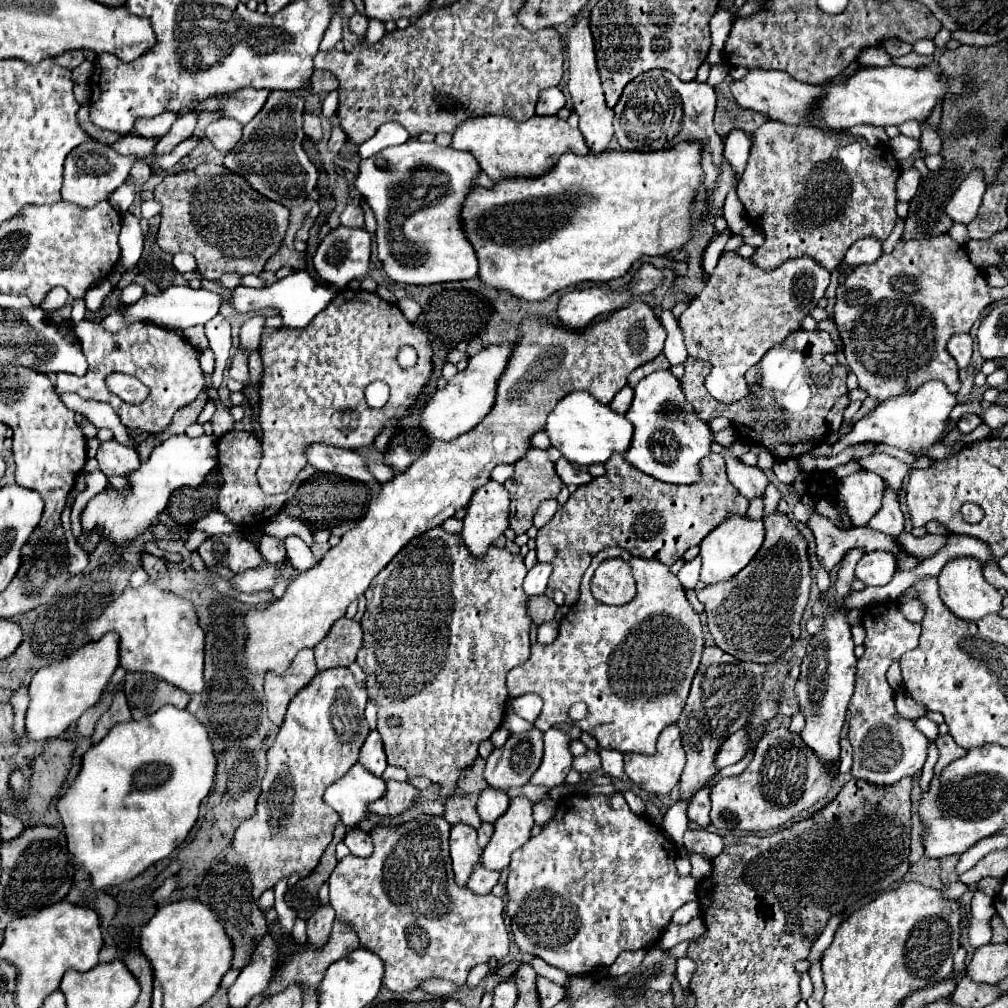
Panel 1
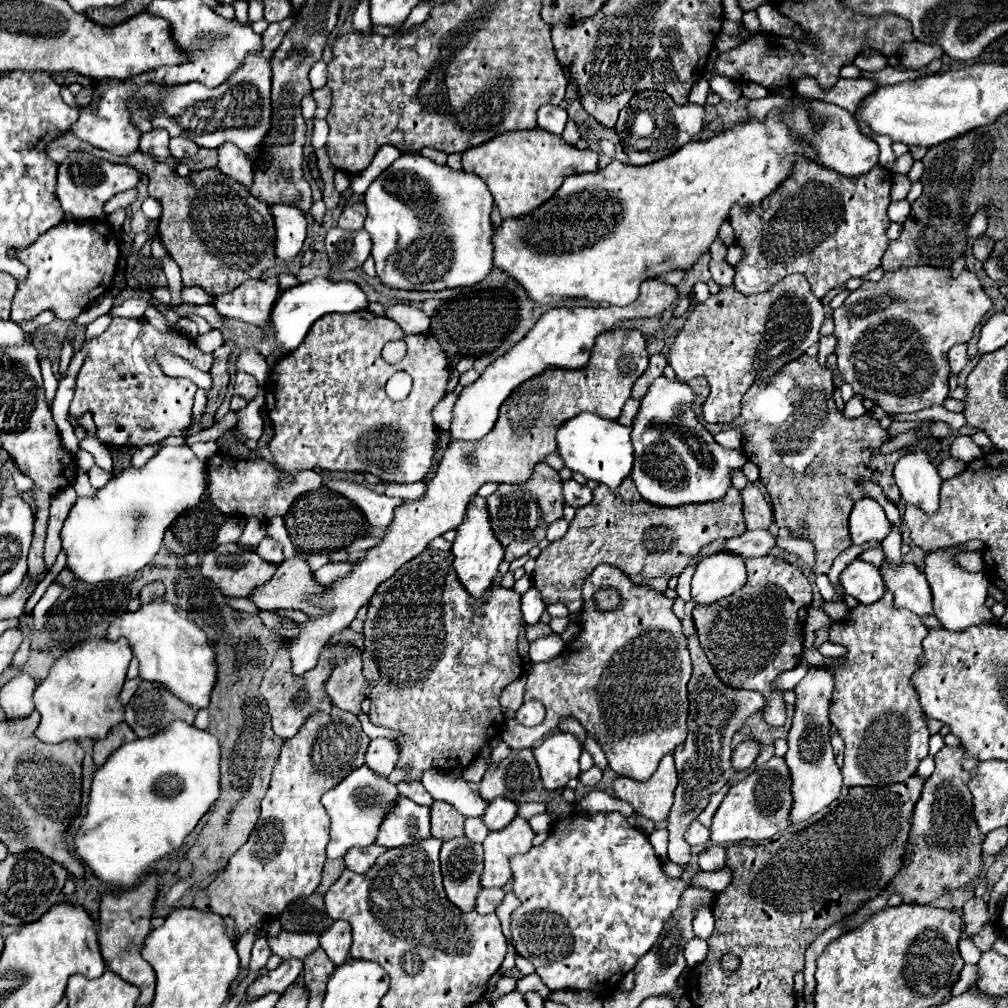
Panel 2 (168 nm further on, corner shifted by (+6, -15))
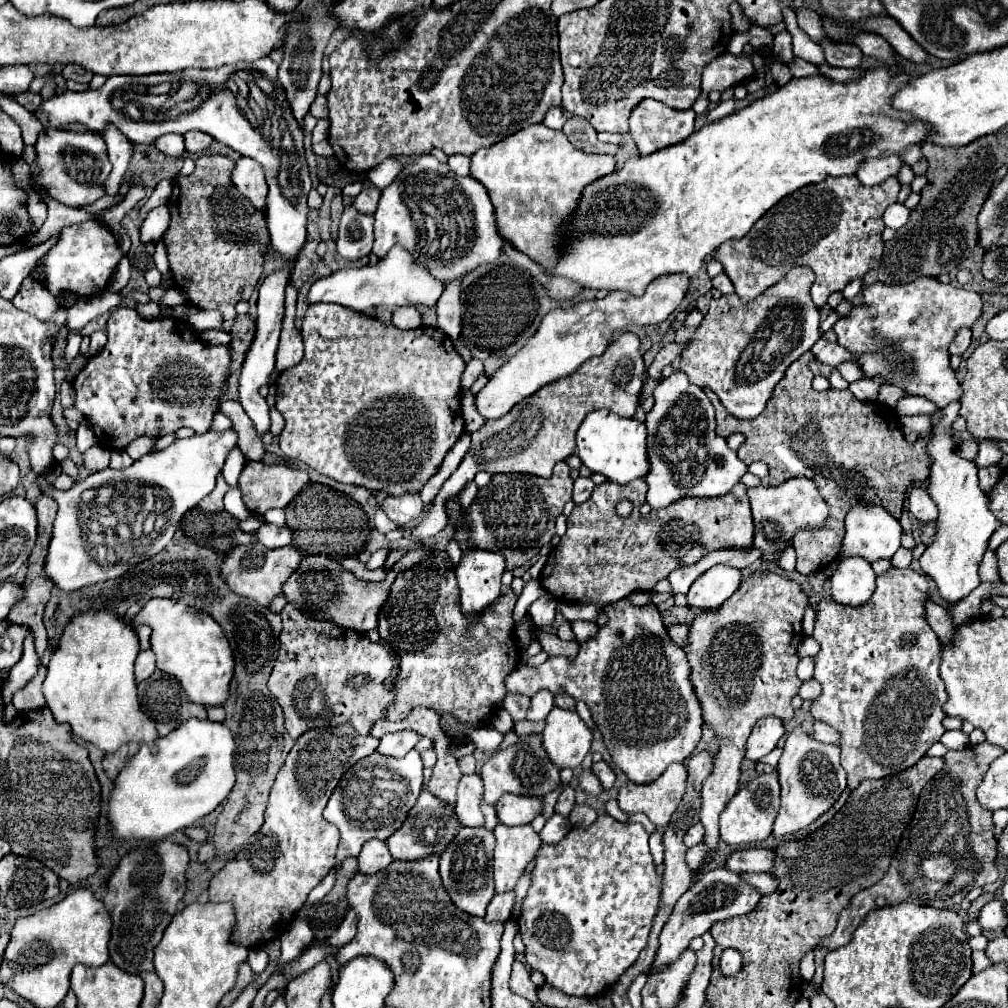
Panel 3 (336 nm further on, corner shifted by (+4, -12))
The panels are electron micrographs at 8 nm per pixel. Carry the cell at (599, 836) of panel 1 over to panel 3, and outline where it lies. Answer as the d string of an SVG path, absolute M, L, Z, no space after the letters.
M600 815L588 829L574 827L558 845L542 845L532 871L532 885L524 899L524 911L518 921L528 965L540 971L550 985L566 995L602 995L646 947L654 913L658 909L660 889L662 877L654 871L648 833L638 823L624 825L610 815Z

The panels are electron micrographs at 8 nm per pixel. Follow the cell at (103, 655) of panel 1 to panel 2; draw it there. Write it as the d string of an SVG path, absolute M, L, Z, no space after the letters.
M104 638L86 640L66 652L52 664L48 676L36 686L32 700L40 712L40 724L34 736L40 742L58 744L64 740L104 738L106 732L124 720L124 708L118 702L120 688L126 680L126 668L132 652L124 638L110 642Z

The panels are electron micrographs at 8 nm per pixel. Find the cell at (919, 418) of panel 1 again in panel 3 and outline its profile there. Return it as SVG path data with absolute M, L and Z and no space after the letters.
M912 487L908 491L908 511L922 523L936 521L938 517L938 507L934 505L934 501L930 501L926 487Z

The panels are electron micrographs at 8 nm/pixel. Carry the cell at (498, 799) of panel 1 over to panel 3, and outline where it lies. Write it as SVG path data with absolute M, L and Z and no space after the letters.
M506 793L496 803L496 813L504 825L526 825L542 813L542 803L542 797L522 797Z

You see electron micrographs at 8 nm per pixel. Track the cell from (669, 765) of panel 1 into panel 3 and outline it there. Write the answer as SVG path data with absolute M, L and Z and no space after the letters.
M674 763L654 783L636 785L628 781L618 791L620 809L626 815L644 813L656 827L666 827L672 813L678 809L678 803L682 801L686 777L686 767L682 763Z

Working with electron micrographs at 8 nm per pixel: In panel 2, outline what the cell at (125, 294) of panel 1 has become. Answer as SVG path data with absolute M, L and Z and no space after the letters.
M102 314L100 318L96 318L88 328L86 328L86 338L92 338L92 336L100 336L112 322L112 314Z

